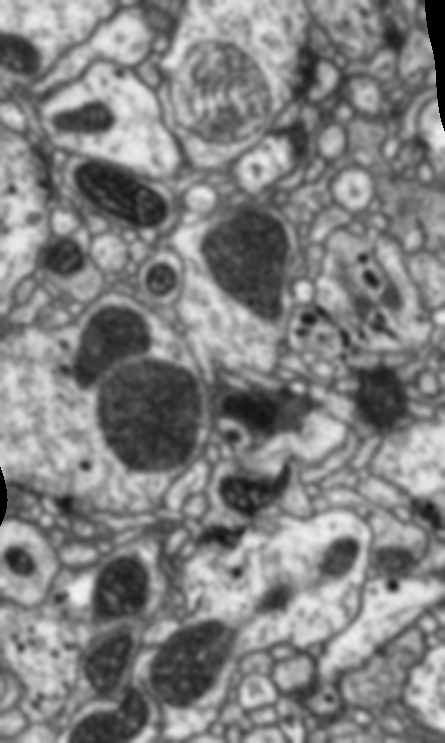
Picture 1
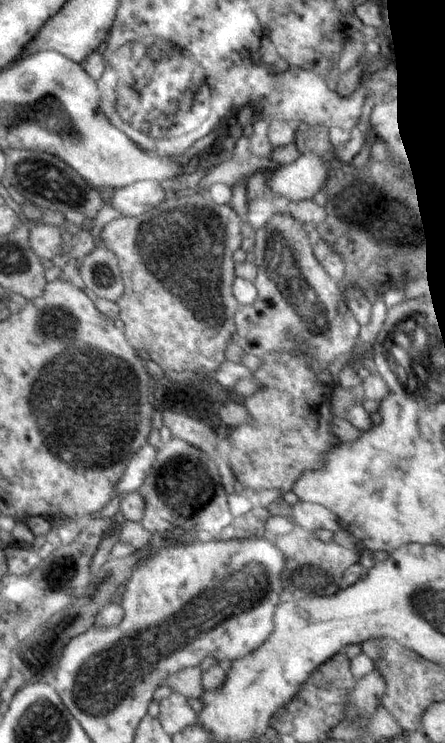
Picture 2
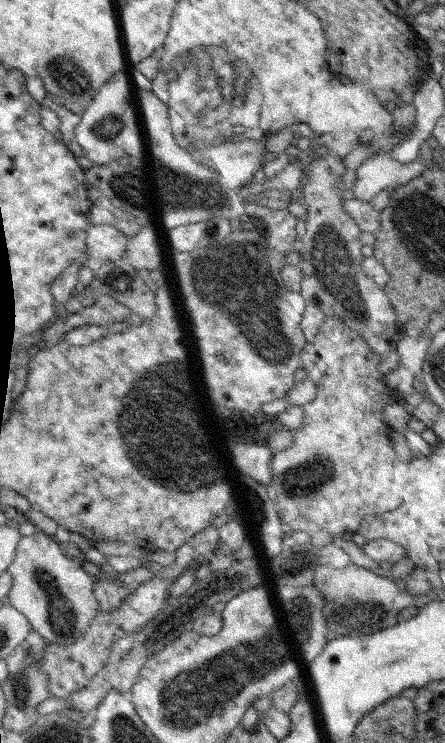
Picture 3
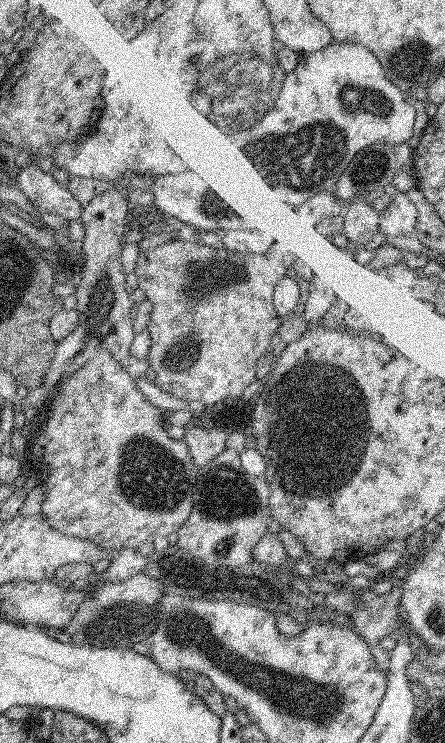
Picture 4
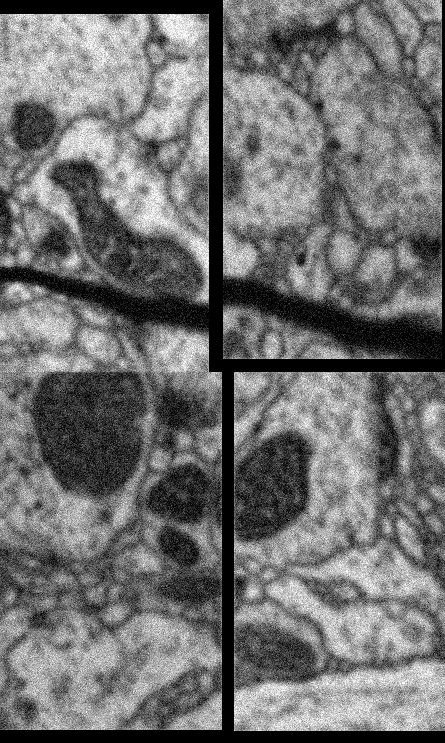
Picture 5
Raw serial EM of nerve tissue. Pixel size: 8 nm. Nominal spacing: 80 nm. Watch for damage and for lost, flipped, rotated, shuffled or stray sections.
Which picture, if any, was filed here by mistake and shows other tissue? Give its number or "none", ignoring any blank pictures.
none

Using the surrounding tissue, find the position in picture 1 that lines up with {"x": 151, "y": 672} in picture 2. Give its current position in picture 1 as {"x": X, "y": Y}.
{"x": 228, "y": 653}

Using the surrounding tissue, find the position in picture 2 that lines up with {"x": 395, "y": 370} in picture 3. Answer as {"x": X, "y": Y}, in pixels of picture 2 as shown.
{"x": 344, "y": 362}

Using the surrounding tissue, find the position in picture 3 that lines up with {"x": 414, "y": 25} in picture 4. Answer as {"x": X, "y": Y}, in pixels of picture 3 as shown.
{"x": 63, "y": 45}

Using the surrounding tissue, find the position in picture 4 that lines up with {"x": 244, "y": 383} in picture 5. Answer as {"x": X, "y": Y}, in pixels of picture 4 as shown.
{"x": 186, "y": 387}

